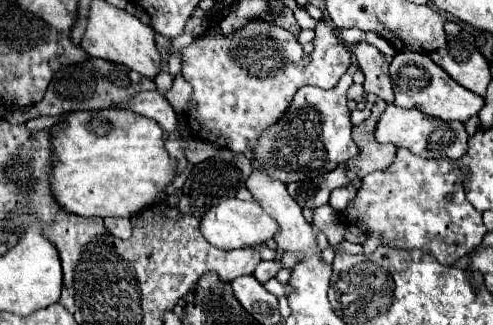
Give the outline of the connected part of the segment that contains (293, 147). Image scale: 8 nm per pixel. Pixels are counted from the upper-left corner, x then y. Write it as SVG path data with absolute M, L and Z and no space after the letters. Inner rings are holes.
M353 63L349 71L339 79L333 89L319 89L313 85L301 87L291 107L281 115L279 123L265 129L255 145L255 167L265 171L271 179L281 183L311 179L313 175L321 175L333 171L337 165L347 163L349 157L357 155L357 145L351 139L351 121L347 109L347 91L353 83L353 73L357 65Z

